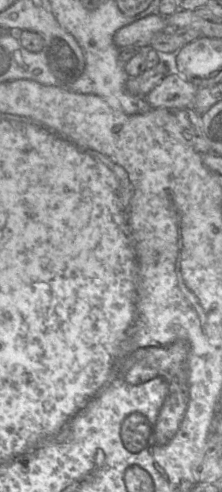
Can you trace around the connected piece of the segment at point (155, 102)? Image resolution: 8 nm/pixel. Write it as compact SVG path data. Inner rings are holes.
M169 72L145 99L153 109L185 108L193 102L198 86L178 72Z

